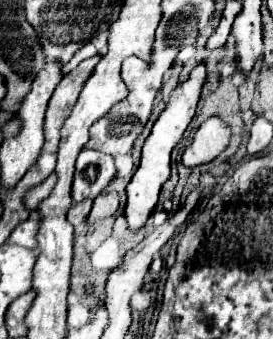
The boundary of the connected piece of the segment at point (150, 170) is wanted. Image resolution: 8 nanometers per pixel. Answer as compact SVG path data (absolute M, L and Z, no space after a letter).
M199 64L187 82L183 82L171 96L169 104L165 106L165 110L161 112L161 116L157 118L157 122L153 124L153 130L151 134L147 136L145 144L143 144L143 152L141 152L141 162L139 162L139 168L137 172L133 174L129 186L127 186L127 204L125 204L125 218L127 218L127 226L133 234L137 234L147 218L151 216L153 208L157 206L157 198L159 198L159 190L161 186L169 180L169 162L171 162L171 150L177 146L177 142L181 140L185 128L189 126L193 114L195 114L195 108L197 108L197 102L199 102L199 96L201 96L201 86L205 82L205 66Z

